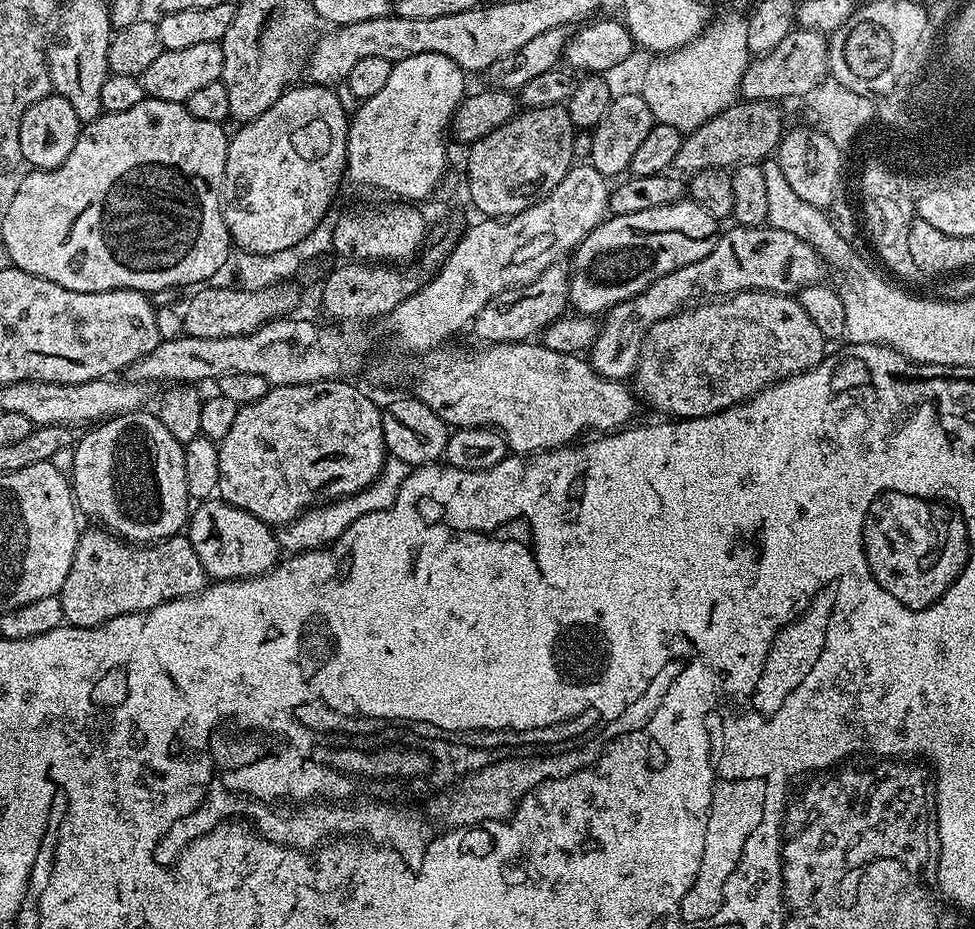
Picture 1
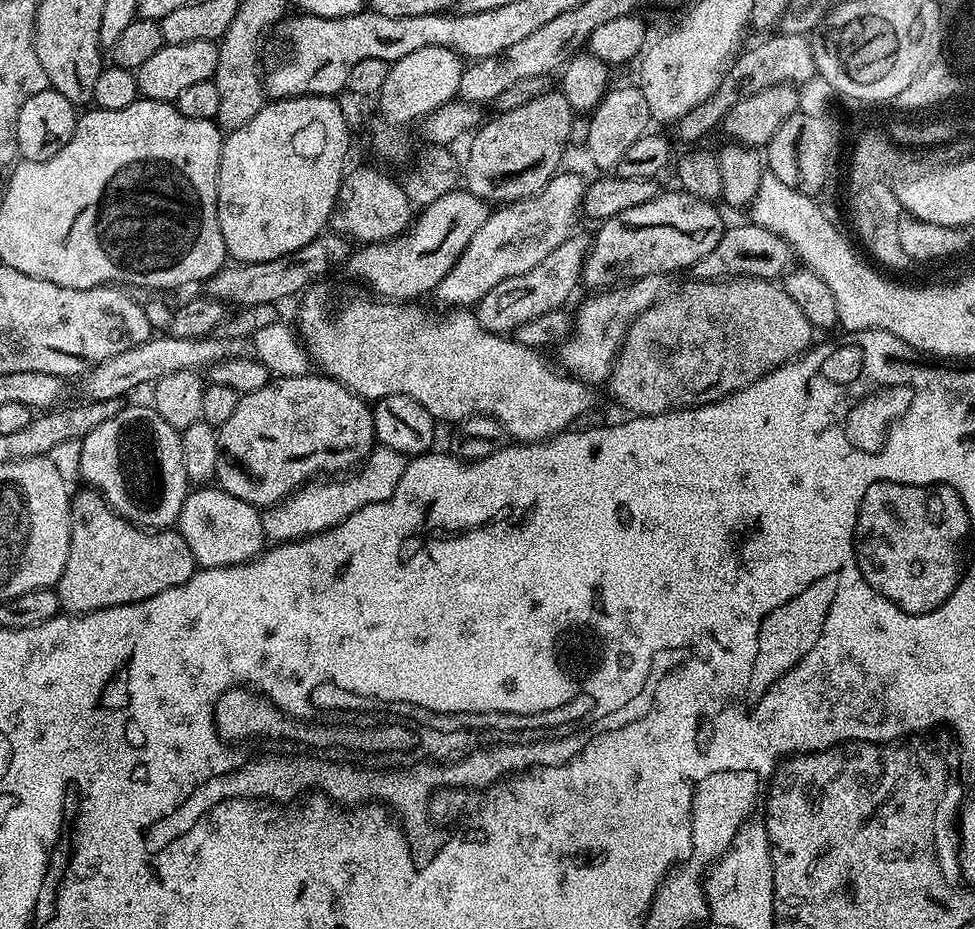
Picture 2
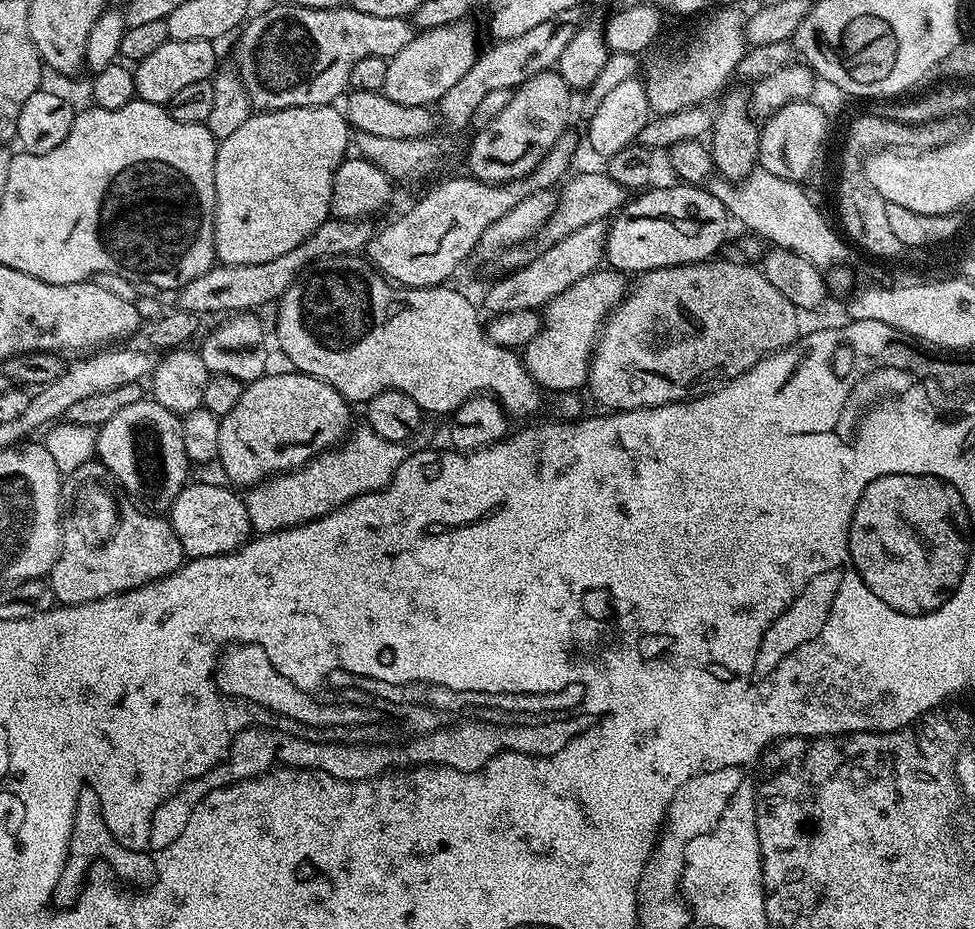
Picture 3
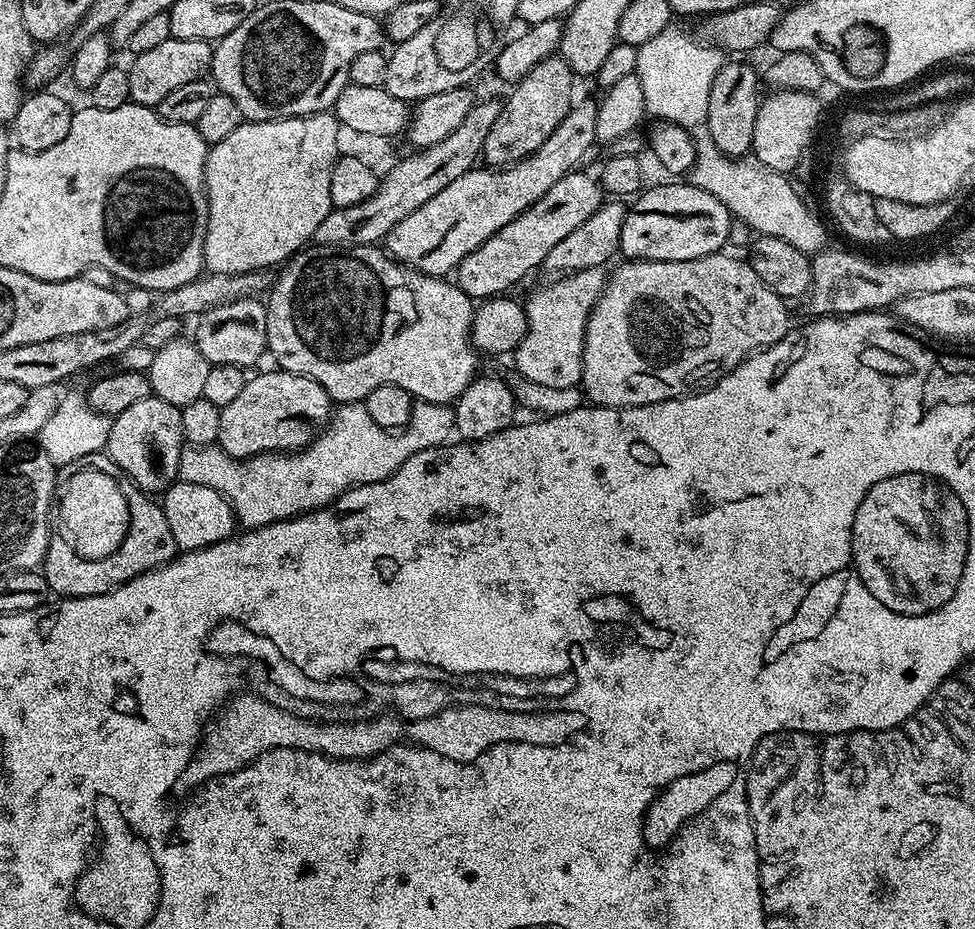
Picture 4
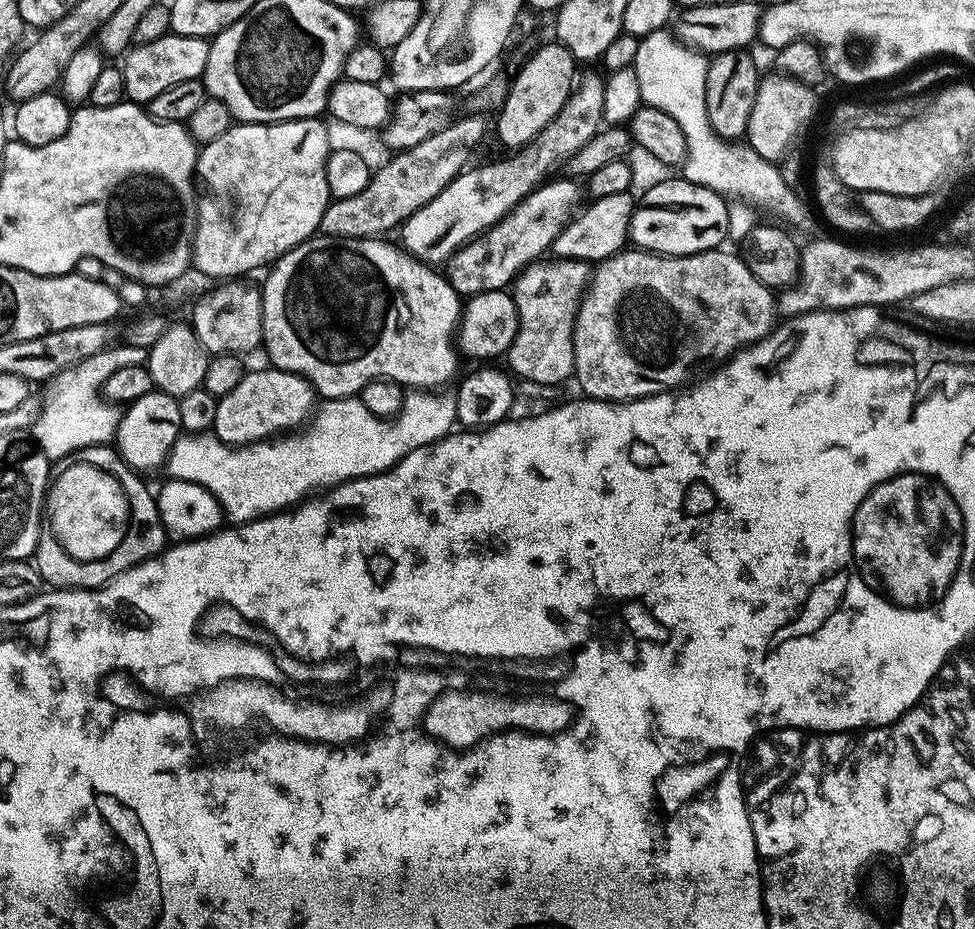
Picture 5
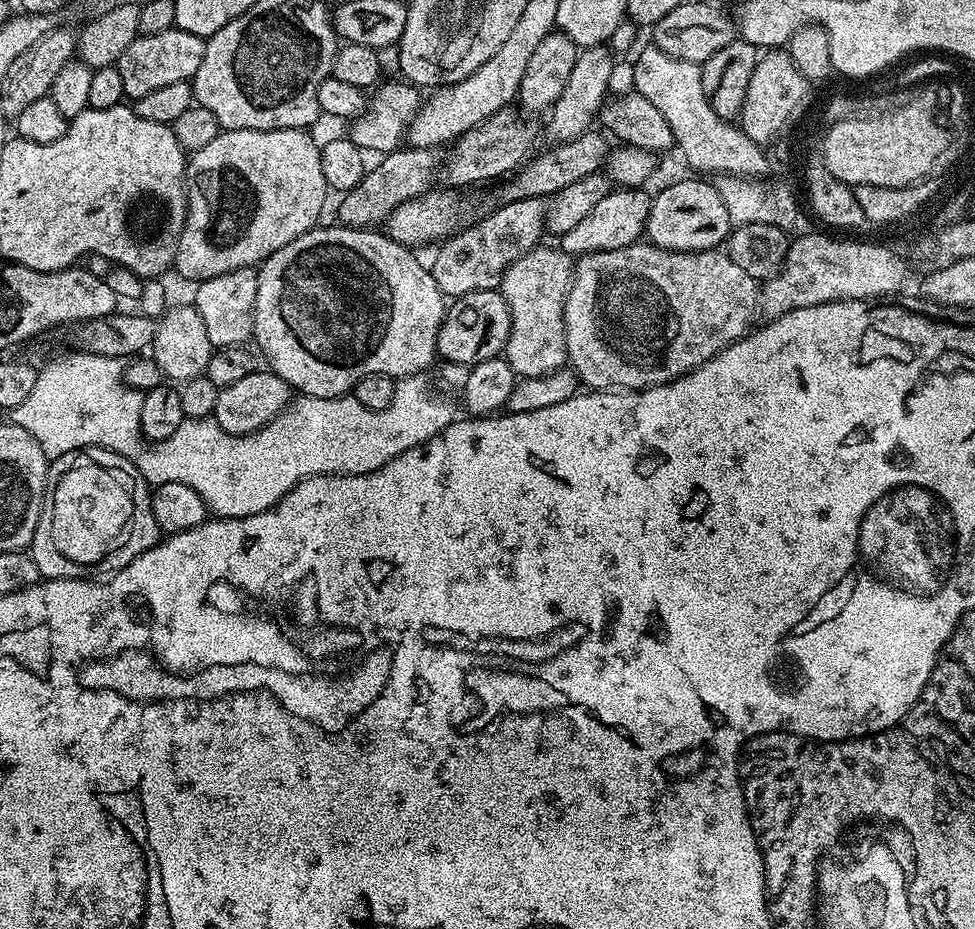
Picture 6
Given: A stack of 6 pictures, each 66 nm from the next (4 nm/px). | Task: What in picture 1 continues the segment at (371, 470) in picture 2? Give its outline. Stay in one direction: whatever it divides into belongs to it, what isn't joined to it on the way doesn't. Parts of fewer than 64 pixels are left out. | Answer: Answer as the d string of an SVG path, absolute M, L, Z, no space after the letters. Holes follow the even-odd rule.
M388 456L380 476L370 486L349 496L333 499L333 504L317 503L315 506L300 513L290 524L285 524L276 532L276 540L285 553L309 552L315 548L324 548L333 544L350 526L350 522L358 522L362 514L374 514L374 510L386 510L394 506L398 498L398 490L402 490L402 482L406 482L410 465L399 460L397 456Z

